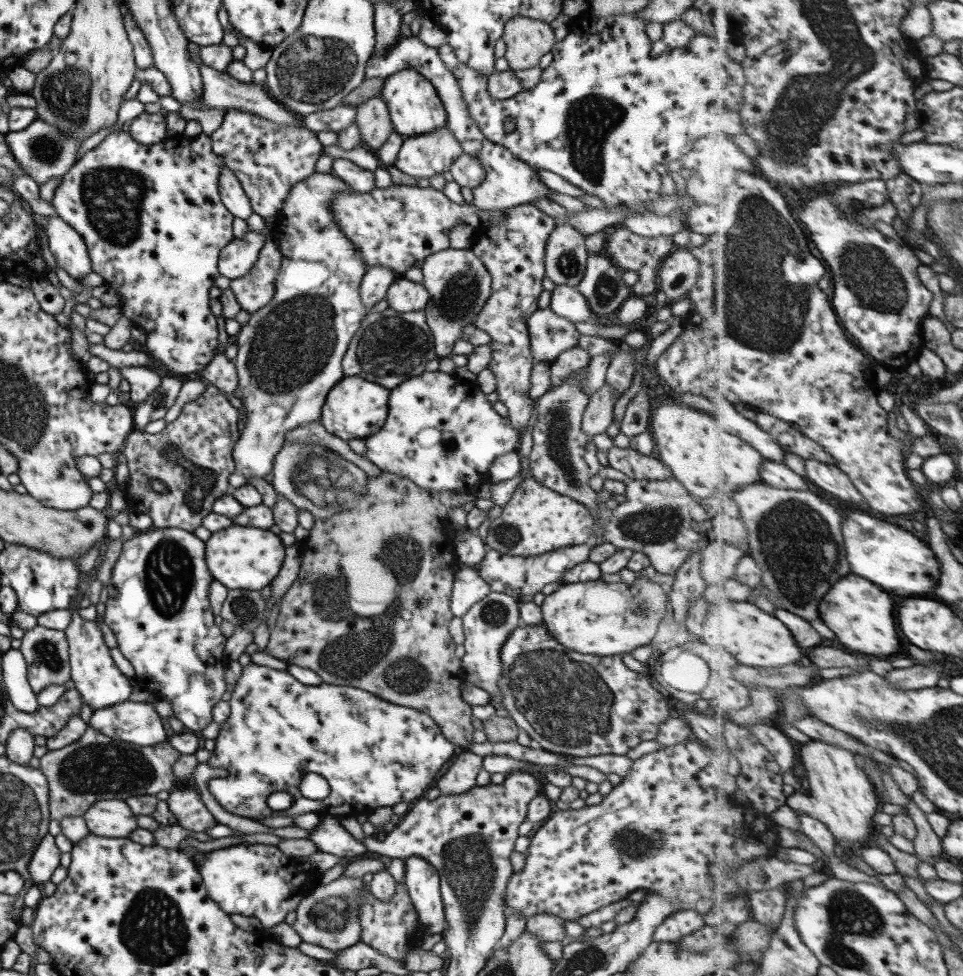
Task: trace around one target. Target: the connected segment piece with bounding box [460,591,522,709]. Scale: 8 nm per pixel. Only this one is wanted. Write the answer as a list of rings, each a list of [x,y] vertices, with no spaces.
[[[490,591],[482,600],[478,600],[464,616],[461,622],[465,633],[465,656],[460,660],[461,668],[465,673],[465,679],[472,685],[485,690],[490,697],[495,697],[497,702],[494,708],[504,708],[499,688],[499,681],[503,671],[501,653],[503,645],[508,640],[509,635],[520,626],[519,603],[515,598],[496,591]]]

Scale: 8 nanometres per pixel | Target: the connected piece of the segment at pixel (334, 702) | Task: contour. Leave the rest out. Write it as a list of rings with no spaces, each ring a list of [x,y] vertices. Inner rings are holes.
[[[250,663],[248,666],[243,667],[238,682],[230,689],[228,705],[231,706],[230,716],[226,719],[226,722],[220,725],[219,734],[215,738],[216,748],[212,751],[212,756],[207,763],[207,766],[211,768],[226,770],[228,775],[210,778],[210,780],[208,780],[208,789],[219,804],[228,812],[252,820],[260,820],[261,818],[269,816],[296,817],[299,814],[306,814],[307,812],[316,812],[326,817],[341,818],[344,815],[353,815],[356,817],[361,813],[369,813],[380,807],[393,807],[395,804],[398,804],[398,802],[406,802],[408,804],[412,802],[412,800],[421,798],[426,794],[428,786],[432,784],[432,780],[436,778],[436,774],[438,774],[439,770],[442,770],[446,761],[454,754],[455,744],[452,744],[452,742],[442,734],[440,726],[424,711],[408,708],[408,706],[391,704],[360,688],[345,688],[344,686],[328,685],[325,683],[319,686],[307,686],[298,682],[288,671],[274,670],[274,668],[268,668],[268,666],[260,666],[260,664]],[[308,772],[319,774],[328,781],[330,794],[324,798],[324,800],[310,800],[300,794],[300,782],[302,777],[308,774]],[[278,791],[288,792],[293,796],[293,803],[290,808],[275,811],[268,806],[268,796]]]

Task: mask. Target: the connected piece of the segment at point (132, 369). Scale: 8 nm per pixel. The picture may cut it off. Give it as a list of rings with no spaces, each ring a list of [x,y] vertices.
[[[125,366],[118,369],[122,378],[130,384],[130,398],[136,406],[142,404],[160,386],[160,375],[145,366]]]

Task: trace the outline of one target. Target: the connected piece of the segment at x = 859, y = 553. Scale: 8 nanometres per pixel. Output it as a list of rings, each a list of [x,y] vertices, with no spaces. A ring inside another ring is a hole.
[[[850,512],[844,521],[844,536],[848,540],[848,554],[852,554],[852,568],[856,574],[884,586],[894,594],[928,594],[934,592],[942,578],[940,562],[928,541],[914,535],[912,531],[880,520],[872,514]]]

